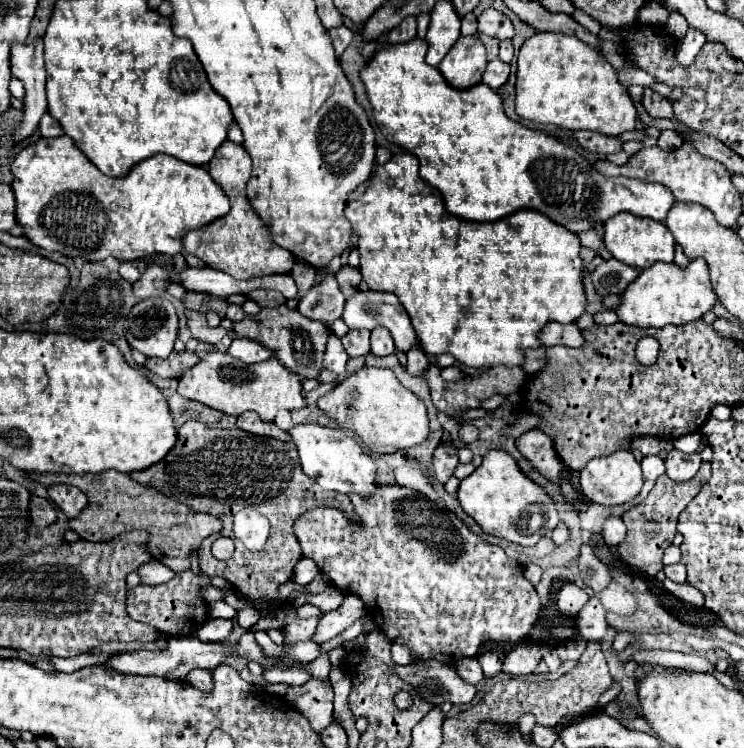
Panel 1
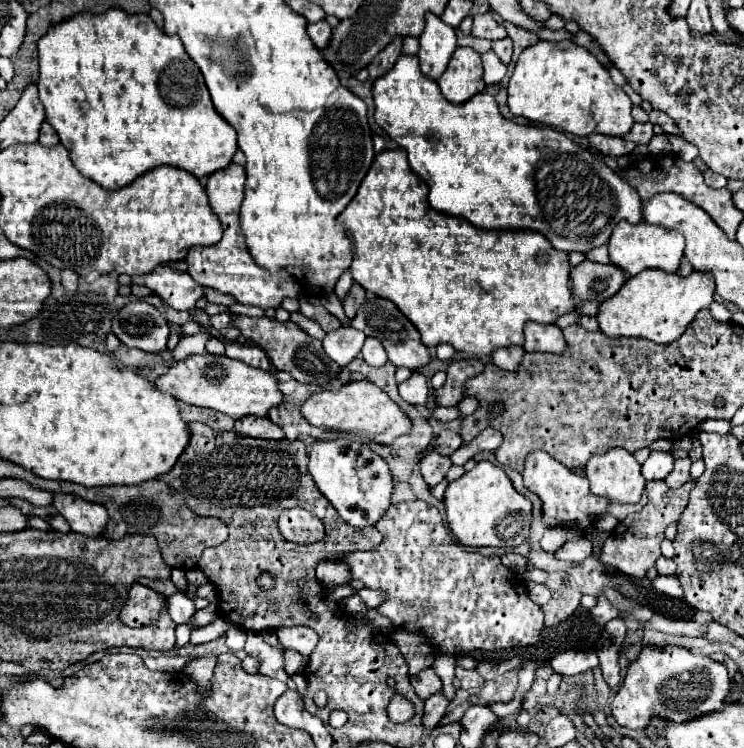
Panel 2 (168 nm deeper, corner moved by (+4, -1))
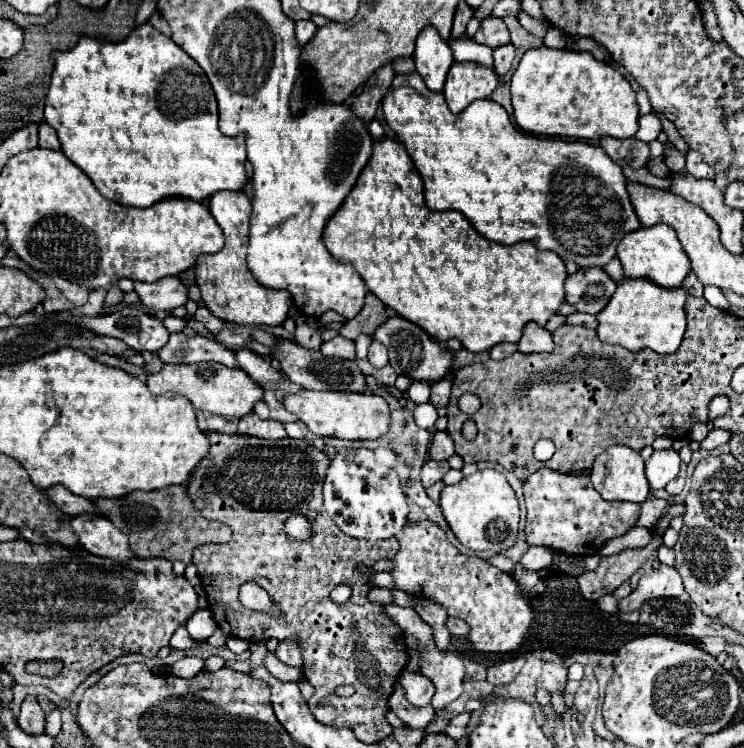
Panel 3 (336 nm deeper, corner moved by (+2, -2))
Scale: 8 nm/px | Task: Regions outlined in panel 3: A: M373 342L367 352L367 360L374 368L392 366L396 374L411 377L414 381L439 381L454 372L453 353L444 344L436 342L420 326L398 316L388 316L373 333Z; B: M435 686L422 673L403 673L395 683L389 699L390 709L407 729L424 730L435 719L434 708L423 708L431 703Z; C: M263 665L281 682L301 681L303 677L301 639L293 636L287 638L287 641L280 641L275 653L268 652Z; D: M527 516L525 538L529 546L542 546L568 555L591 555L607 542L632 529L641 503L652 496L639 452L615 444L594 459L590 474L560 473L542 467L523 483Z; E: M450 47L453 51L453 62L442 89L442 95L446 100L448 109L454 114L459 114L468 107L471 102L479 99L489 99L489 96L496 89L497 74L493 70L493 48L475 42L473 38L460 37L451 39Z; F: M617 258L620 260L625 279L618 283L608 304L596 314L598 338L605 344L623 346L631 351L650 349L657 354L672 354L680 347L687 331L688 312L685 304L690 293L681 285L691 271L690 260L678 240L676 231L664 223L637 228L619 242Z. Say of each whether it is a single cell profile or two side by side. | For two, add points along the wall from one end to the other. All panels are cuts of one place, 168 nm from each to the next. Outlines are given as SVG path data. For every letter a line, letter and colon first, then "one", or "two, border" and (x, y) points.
A: two, border (374, 340), (379, 341), (386, 349), (389, 364)
B: two, border (400, 678), (405, 697), (414, 706), (422, 707)
C: two, border (275, 653), (284, 663), (300, 667)
D: two, border (589, 476), (593, 487), (605, 499), (640, 503)
E: two, border (455, 62), (471, 61), (492, 68)
F: two, border (625, 278), (651, 280), (663, 288), (680, 287)

